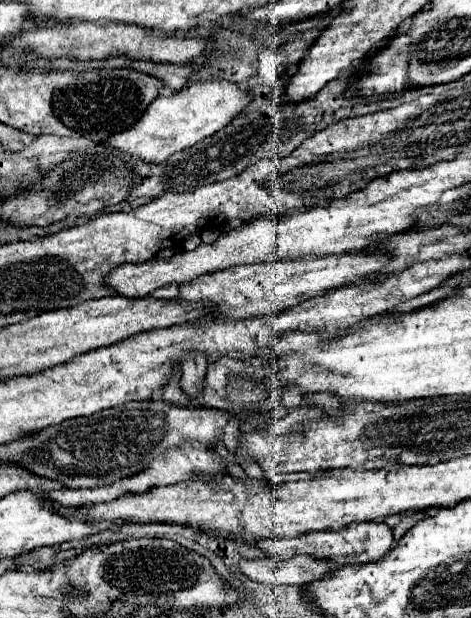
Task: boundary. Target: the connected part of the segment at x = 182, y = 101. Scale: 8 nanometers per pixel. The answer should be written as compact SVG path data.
M198 81L168 97L156 97L134 127L110 137L106 145L144 163L162 163L176 151L188 149L226 127L250 99L252 95L248 91L242 91L230 81Z

